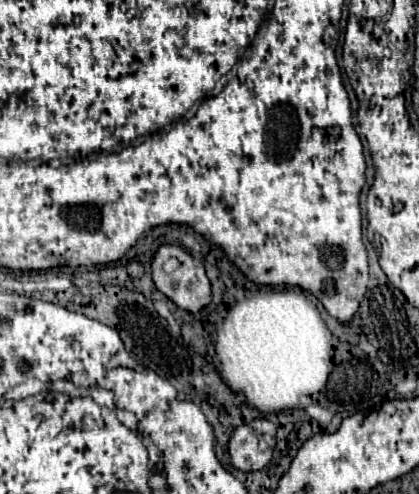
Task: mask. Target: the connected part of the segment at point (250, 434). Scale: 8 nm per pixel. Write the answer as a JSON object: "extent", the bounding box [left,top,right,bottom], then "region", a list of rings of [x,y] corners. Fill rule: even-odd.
{"extent":[228,418,276,472],"region":[[[258,418],[236,428],[234,436],[230,438],[228,452],[234,468],[254,472],[270,462],[274,446],[276,426],[266,418]]]}

